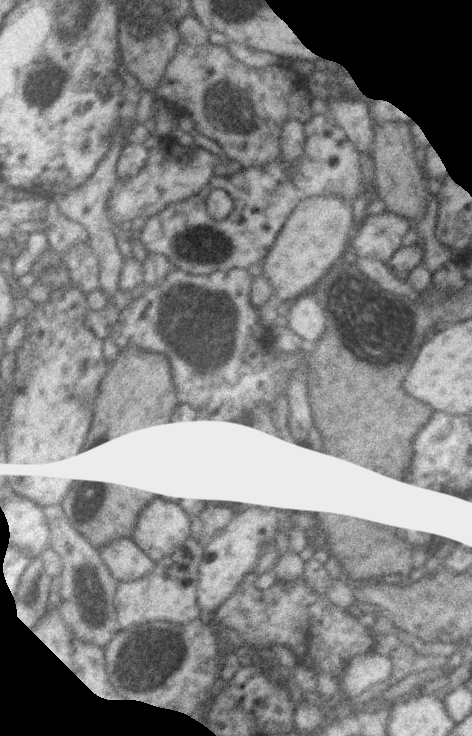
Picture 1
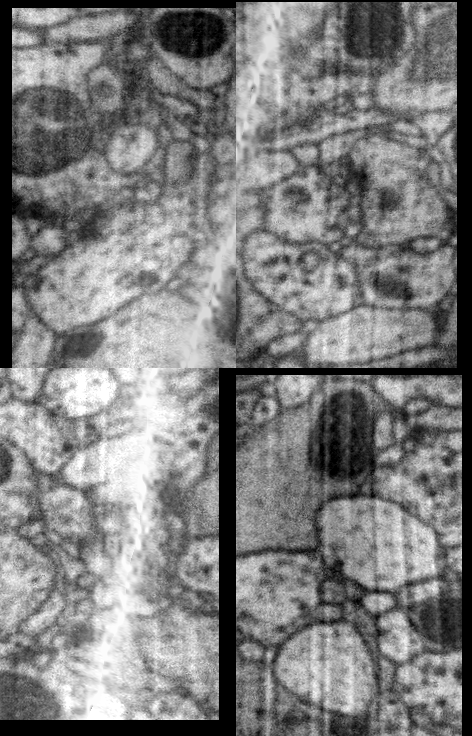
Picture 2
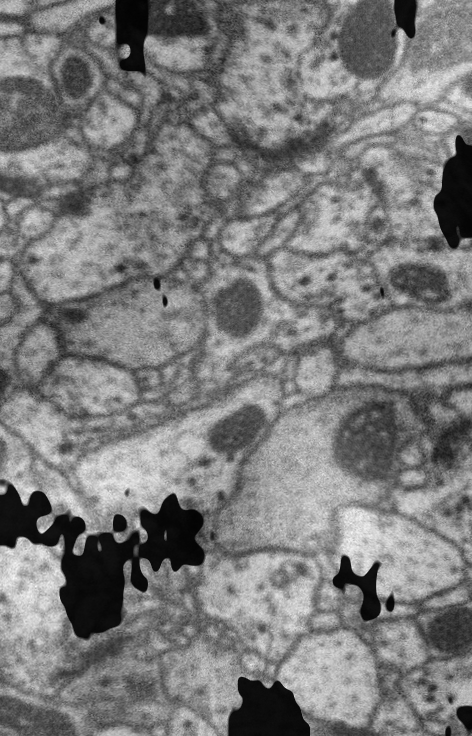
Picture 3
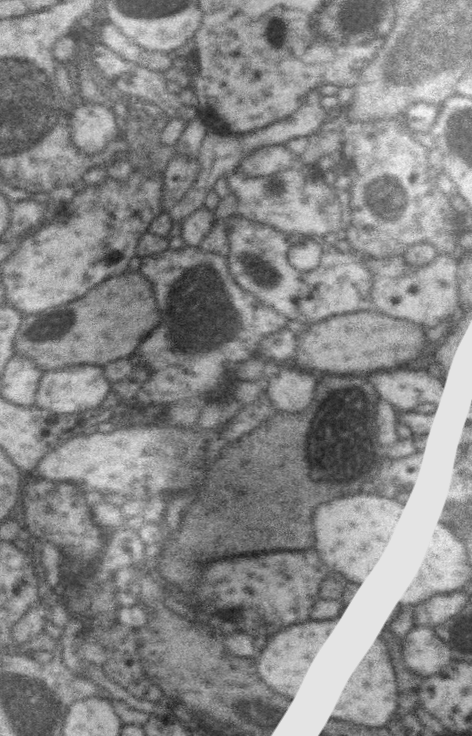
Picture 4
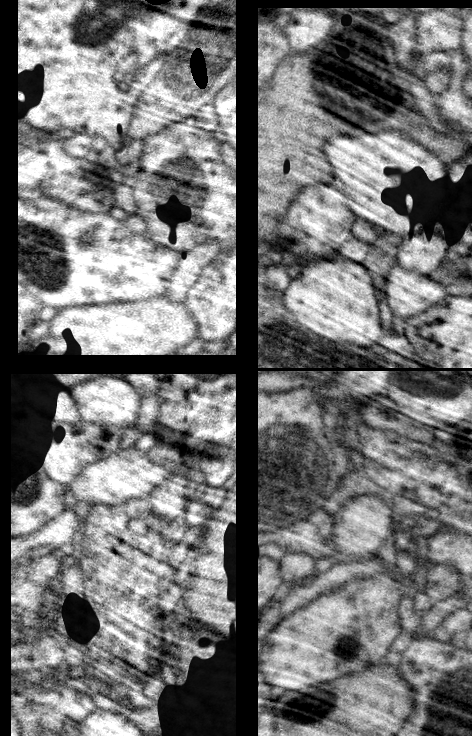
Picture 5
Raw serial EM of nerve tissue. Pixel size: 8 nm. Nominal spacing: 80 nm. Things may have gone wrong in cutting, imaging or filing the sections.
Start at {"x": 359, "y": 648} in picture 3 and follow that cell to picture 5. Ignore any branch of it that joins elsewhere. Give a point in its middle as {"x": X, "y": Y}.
{"x": 340, "y": 302}

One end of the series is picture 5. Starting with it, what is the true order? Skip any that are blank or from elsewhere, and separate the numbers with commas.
5, 1, 4, 2, 3

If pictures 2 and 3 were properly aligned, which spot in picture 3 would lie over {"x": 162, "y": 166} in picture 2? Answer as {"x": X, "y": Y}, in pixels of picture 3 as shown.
{"x": 137, "y": 147}

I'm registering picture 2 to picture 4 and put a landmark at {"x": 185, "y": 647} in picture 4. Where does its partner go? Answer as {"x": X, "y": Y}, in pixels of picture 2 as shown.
{"x": 194, "y": 634}

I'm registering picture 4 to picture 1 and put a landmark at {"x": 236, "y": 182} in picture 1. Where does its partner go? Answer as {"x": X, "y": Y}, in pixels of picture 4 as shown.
{"x": 333, "y": 251}

